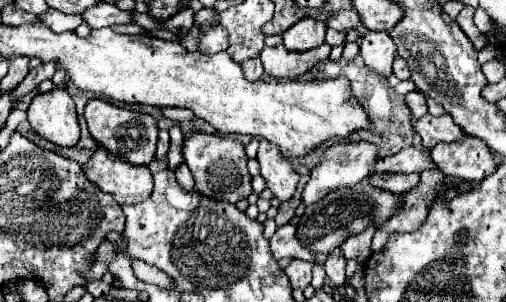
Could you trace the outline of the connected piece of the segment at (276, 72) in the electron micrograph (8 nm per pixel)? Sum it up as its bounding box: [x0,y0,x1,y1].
[260,44,330,80]

